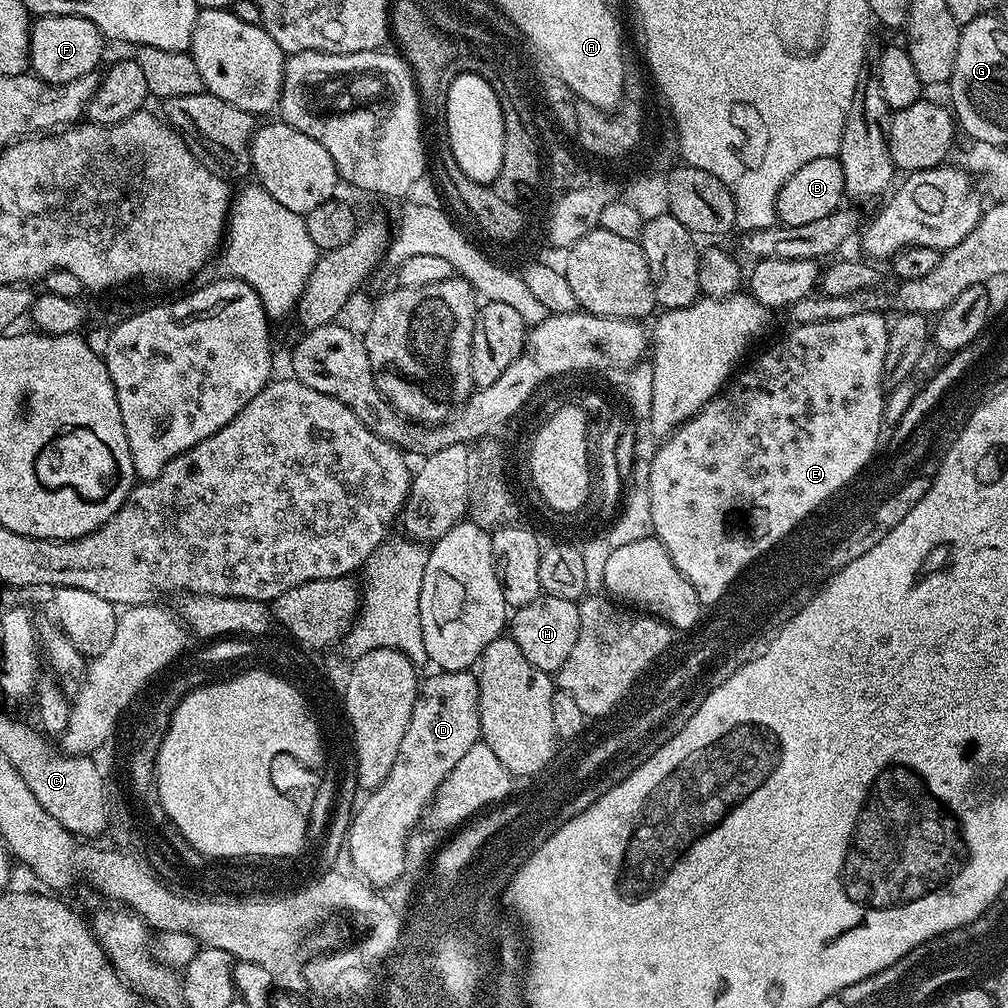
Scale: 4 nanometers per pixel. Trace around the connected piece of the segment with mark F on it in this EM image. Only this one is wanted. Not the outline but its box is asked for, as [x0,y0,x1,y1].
[28,16,106,84]

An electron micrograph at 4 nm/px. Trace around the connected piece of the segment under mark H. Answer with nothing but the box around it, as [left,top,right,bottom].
[510,594,580,674]

